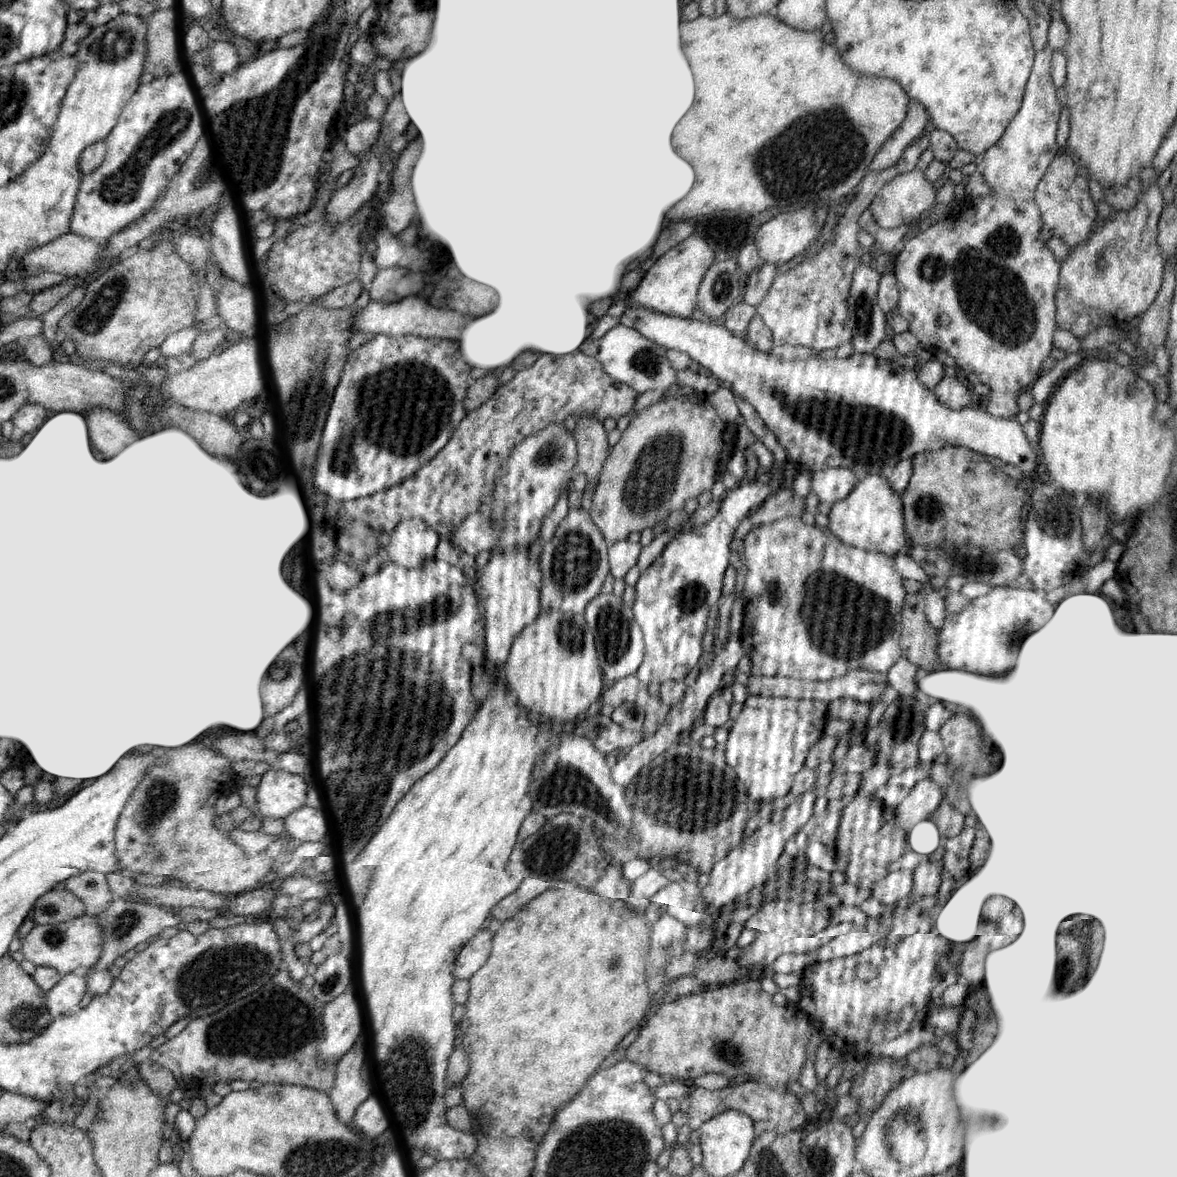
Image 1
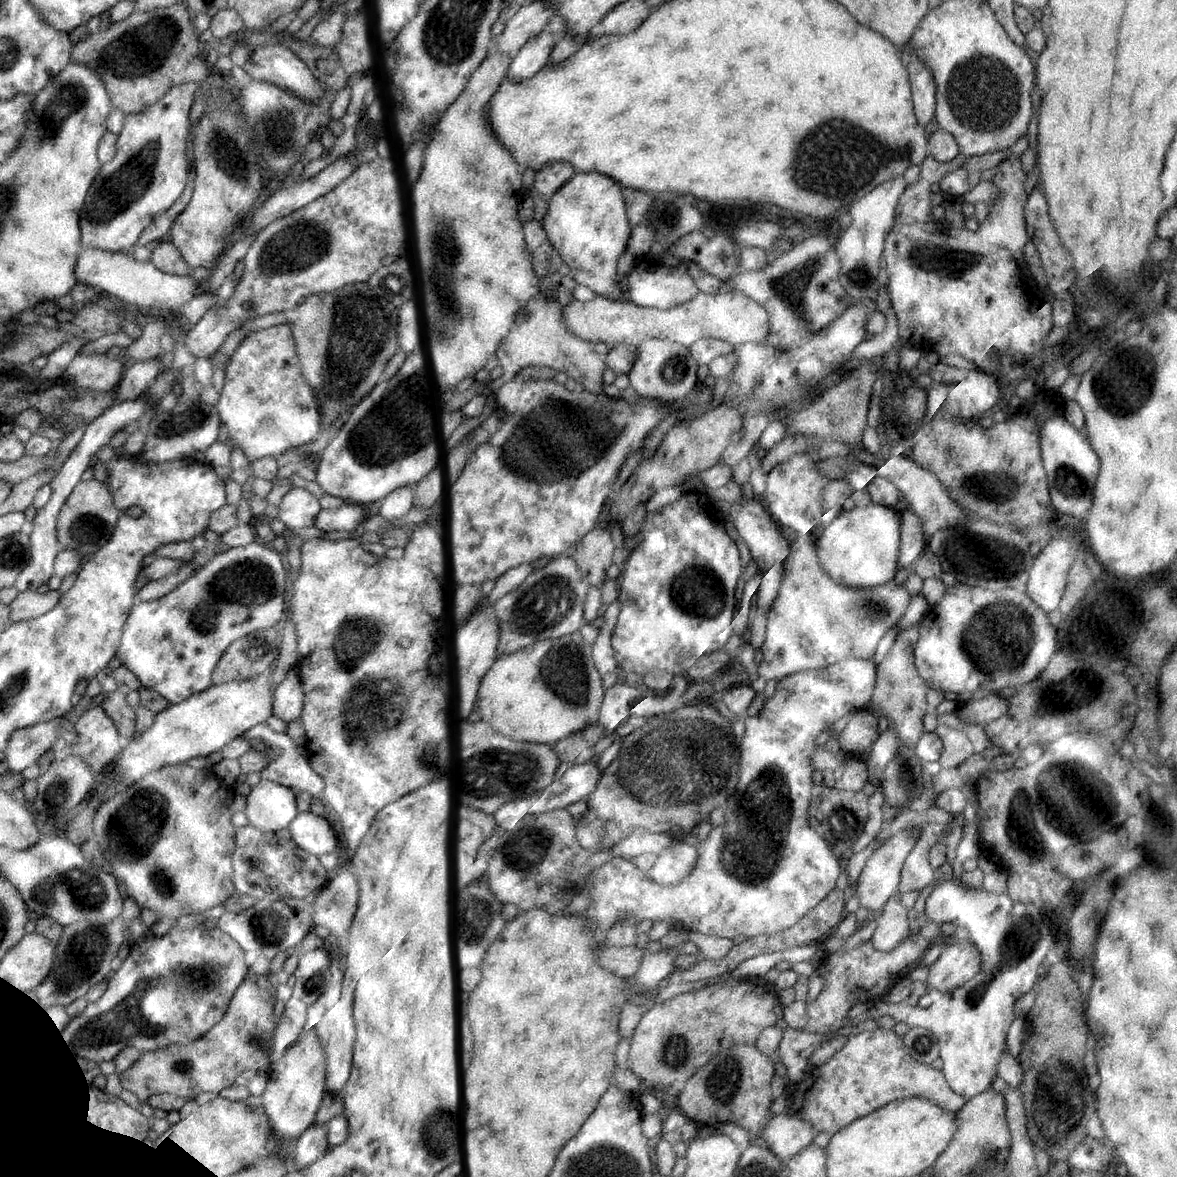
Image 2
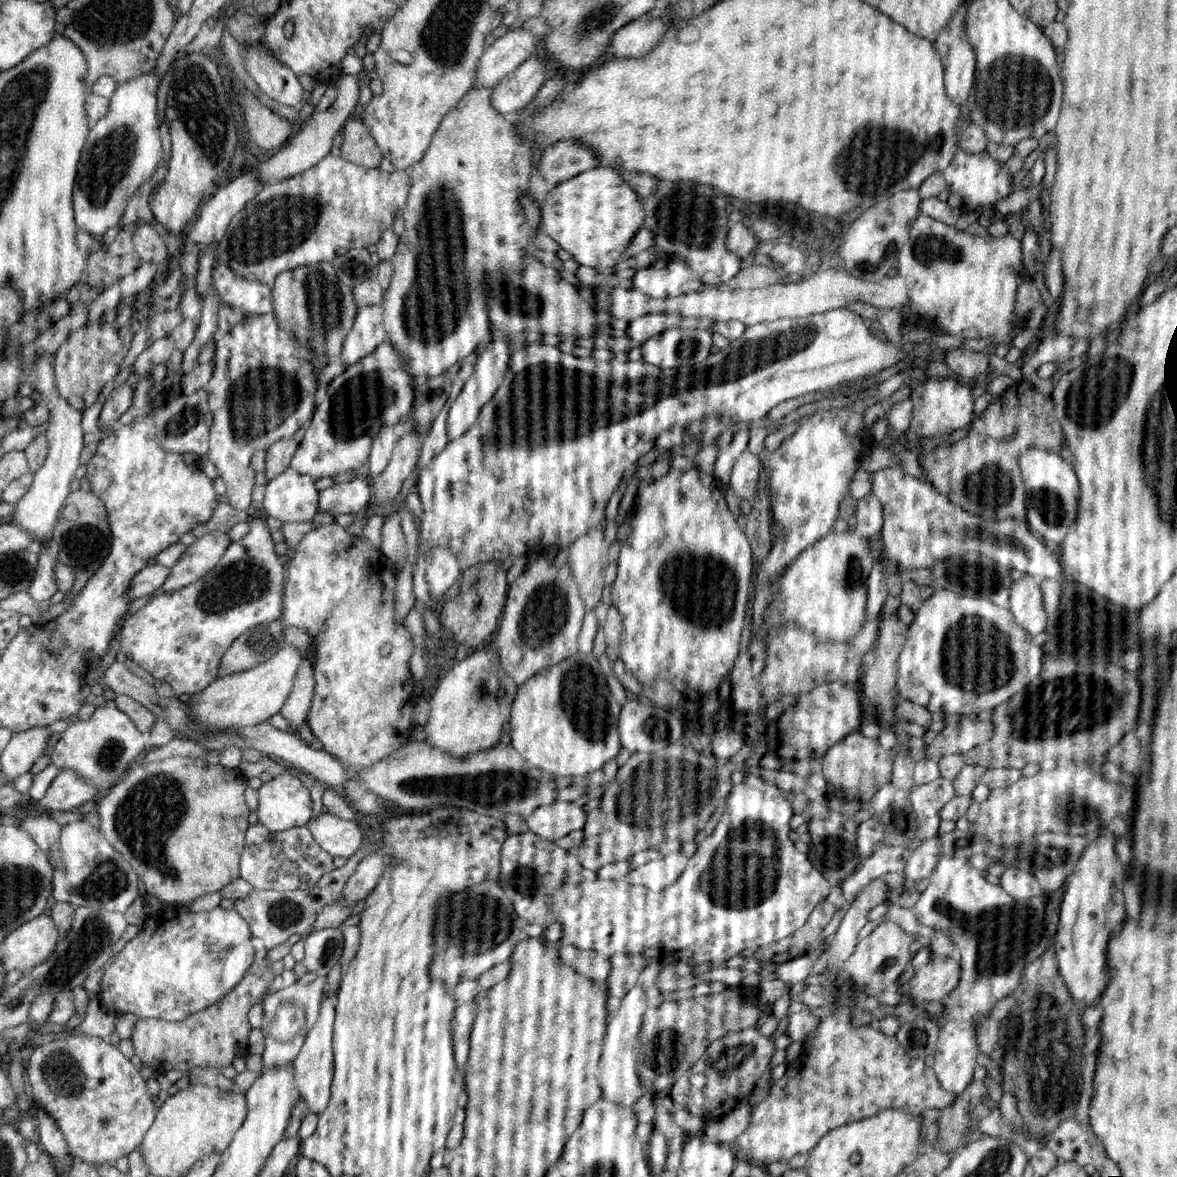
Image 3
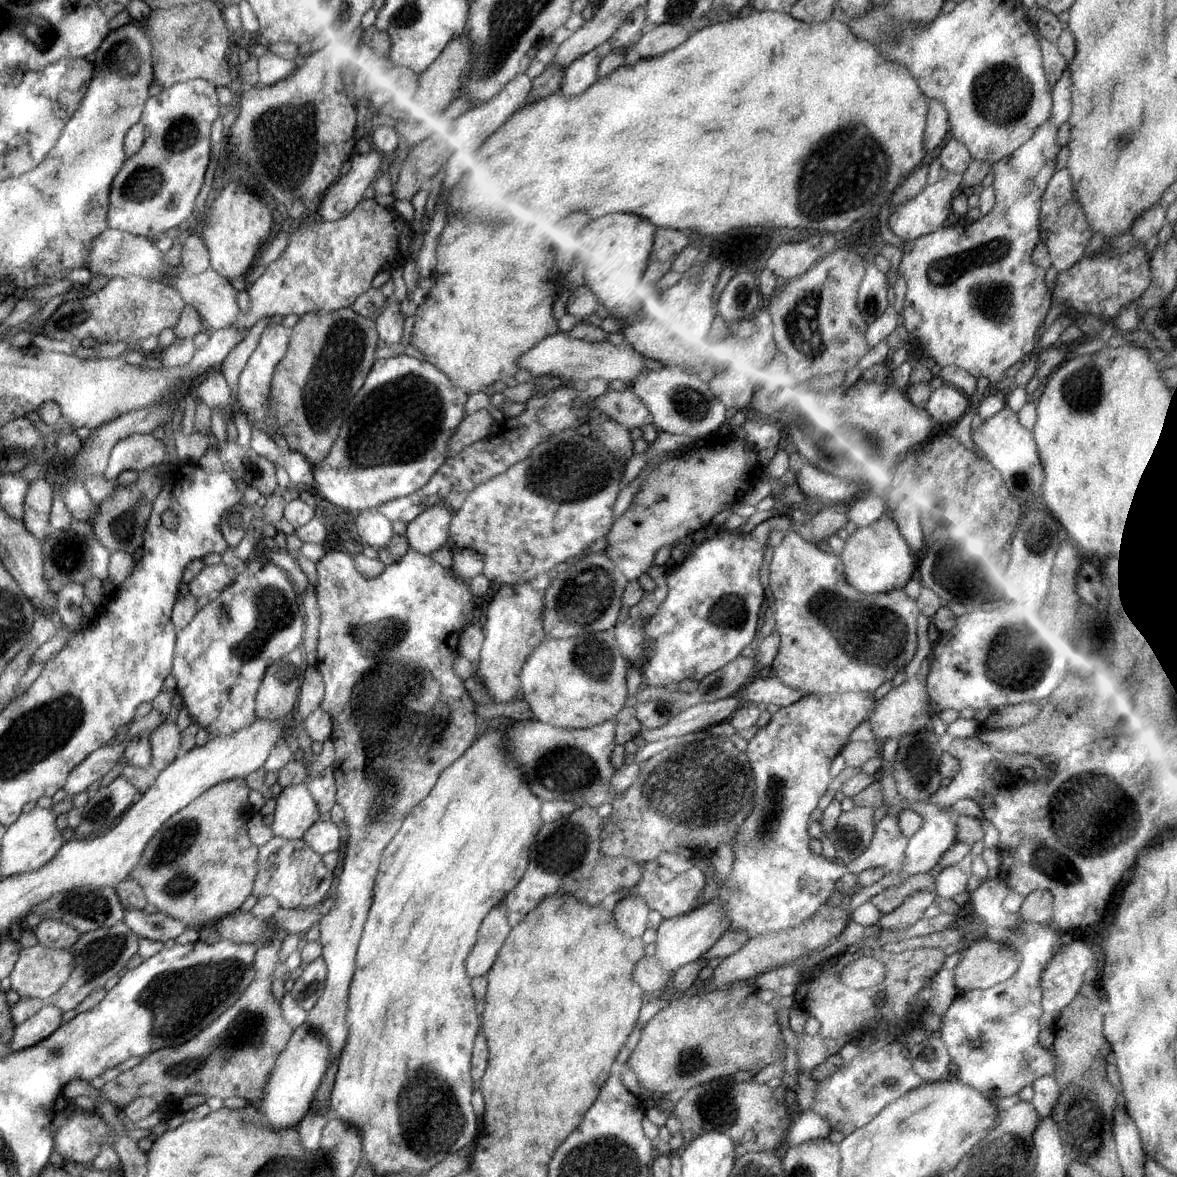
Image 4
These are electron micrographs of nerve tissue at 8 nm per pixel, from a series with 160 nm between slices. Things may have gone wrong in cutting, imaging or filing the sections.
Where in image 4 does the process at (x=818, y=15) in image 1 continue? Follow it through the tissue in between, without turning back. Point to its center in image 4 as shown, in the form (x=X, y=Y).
(x=818, y=7)

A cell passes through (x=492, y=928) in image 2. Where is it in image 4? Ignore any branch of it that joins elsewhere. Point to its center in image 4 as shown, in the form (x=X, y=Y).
(x=485, y=958)

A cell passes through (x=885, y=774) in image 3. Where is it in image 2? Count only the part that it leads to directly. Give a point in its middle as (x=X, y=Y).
(x=860, y=736)

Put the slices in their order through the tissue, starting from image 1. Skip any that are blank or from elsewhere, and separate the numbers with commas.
1, 4, 2, 3

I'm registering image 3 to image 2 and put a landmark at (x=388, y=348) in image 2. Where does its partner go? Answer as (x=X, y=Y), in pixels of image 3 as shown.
(x=355, y=328)

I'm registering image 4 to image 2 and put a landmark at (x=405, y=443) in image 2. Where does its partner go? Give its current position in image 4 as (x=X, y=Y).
(x=375, y=455)

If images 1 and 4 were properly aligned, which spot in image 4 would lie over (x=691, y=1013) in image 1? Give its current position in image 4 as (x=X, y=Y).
(x=679, y=1021)

